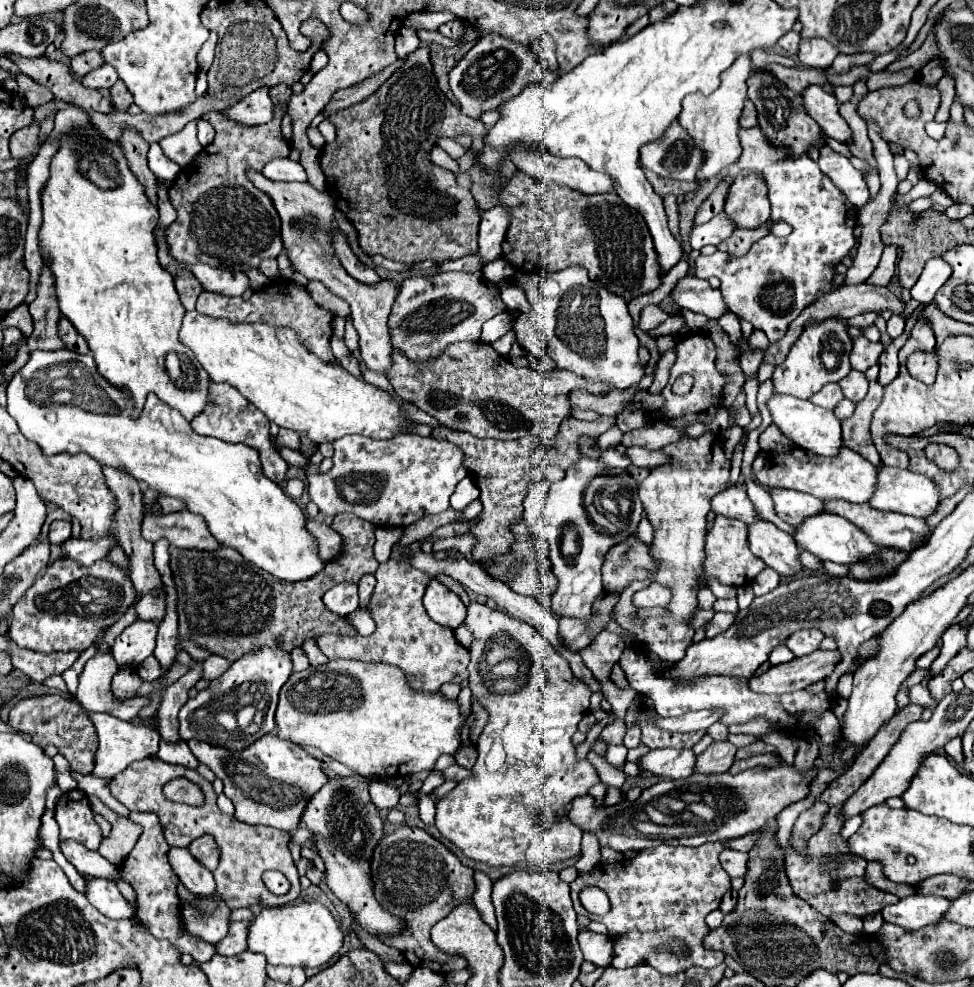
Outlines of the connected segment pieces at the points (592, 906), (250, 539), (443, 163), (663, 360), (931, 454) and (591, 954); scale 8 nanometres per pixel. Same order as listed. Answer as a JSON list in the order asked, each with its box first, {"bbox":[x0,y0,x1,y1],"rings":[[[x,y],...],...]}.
[{"bbox":[580,886,610,915],"rings":[[[587,886],[580,892],[582,905],[590,913],[603,915],[610,909],[608,896],[598,887]]]},{"bbox":[8,348,324,580],"rings":[[[66,348],[58,352],[30,352],[28,364],[18,374],[14,374],[8,384],[8,414],[16,420],[22,434],[28,440],[36,442],[44,454],[86,452],[104,466],[124,468],[138,482],[146,484],[158,494],[186,500],[188,510],[204,518],[212,536],[222,546],[234,548],[246,560],[280,580],[308,580],[324,568],[324,562],[318,556],[316,538],[306,530],[304,512],[290,496],[282,492],[276,482],[264,476],[256,448],[250,448],[246,444],[228,444],[210,436],[196,434],[180,416],[180,412],[158,400],[154,394],[148,396],[140,418],[132,420],[128,396],[124,396],[122,390],[110,386],[98,374],[94,358],[90,354],[76,354]]]},{"bbox":[430,146,460,174],"rings":[[[434,146],[432,148],[432,154],[430,154],[430,158],[432,158],[432,162],[436,164],[436,166],[440,166],[440,168],[446,168],[446,170],[452,170],[452,174],[460,174],[460,168],[458,168],[458,162],[456,160],[452,160],[442,148],[438,148],[438,146]]]},{"bbox":[650,350,676,394],"rings":[[[668,350],[660,356],[658,364],[656,364],[656,372],[654,372],[654,382],[650,386],[650,394],[660,394],[664,390],[664,386],[668,384],[668,376],[670,376],[670,368],[676,360],[676,350]]]},{"bbox":[926,444,958,470],"rings":[[[928,444],[926,446],[926,456],[936,464],[940,466],[942,470],[956,470],[958,468],[958,454],[956,450],[952,450],[950,446],[944,446],[944,444]]]},{"bbox":[578,930,612,966],"rings":[[[584,930],[578,934],[578,944],[582,948],[584,960],[592,962],[594,966],[608,966],[612,960],[612,940],[606,934],[594,934]]]}]

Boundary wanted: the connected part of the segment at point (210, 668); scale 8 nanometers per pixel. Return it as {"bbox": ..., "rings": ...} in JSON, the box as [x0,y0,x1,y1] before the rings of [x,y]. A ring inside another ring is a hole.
{"bbox":[202,656,230,680],"rings":[[[210,656],[202,664],[202,680],[216,680],[218,676],[222,676],[224,670],[228,670],[228,666],[230,666],[230,660],[222,656]]]}

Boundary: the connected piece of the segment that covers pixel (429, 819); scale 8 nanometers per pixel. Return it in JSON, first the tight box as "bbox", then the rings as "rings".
{"bbox":[420,794,434,826],"rings":[[[420,794],[420,820],[426,826],[434,824],[434,802],[430,800],[428,794]]]}

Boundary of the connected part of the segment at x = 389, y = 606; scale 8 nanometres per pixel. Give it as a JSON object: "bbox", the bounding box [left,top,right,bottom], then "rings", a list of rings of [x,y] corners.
{"bbox":[314,560,468,692],"rings":[[[388,560],[374,572],[376,588],[370,600],[370,612],[376,620],[376,632],[368,638],[364,636],[342,636],[342,634],[320,634],[314,638],[324,656],[350,658],[360,662],[382,662],[404,670],[412,688],[424,692],[436,692],[444,682],[464,682],[468,680],[468,650],[458,644],[454,632],[436,624],[422,606],[422,596],[426,592],[430,576],[422,570],[412,568],[402,560]]]}

